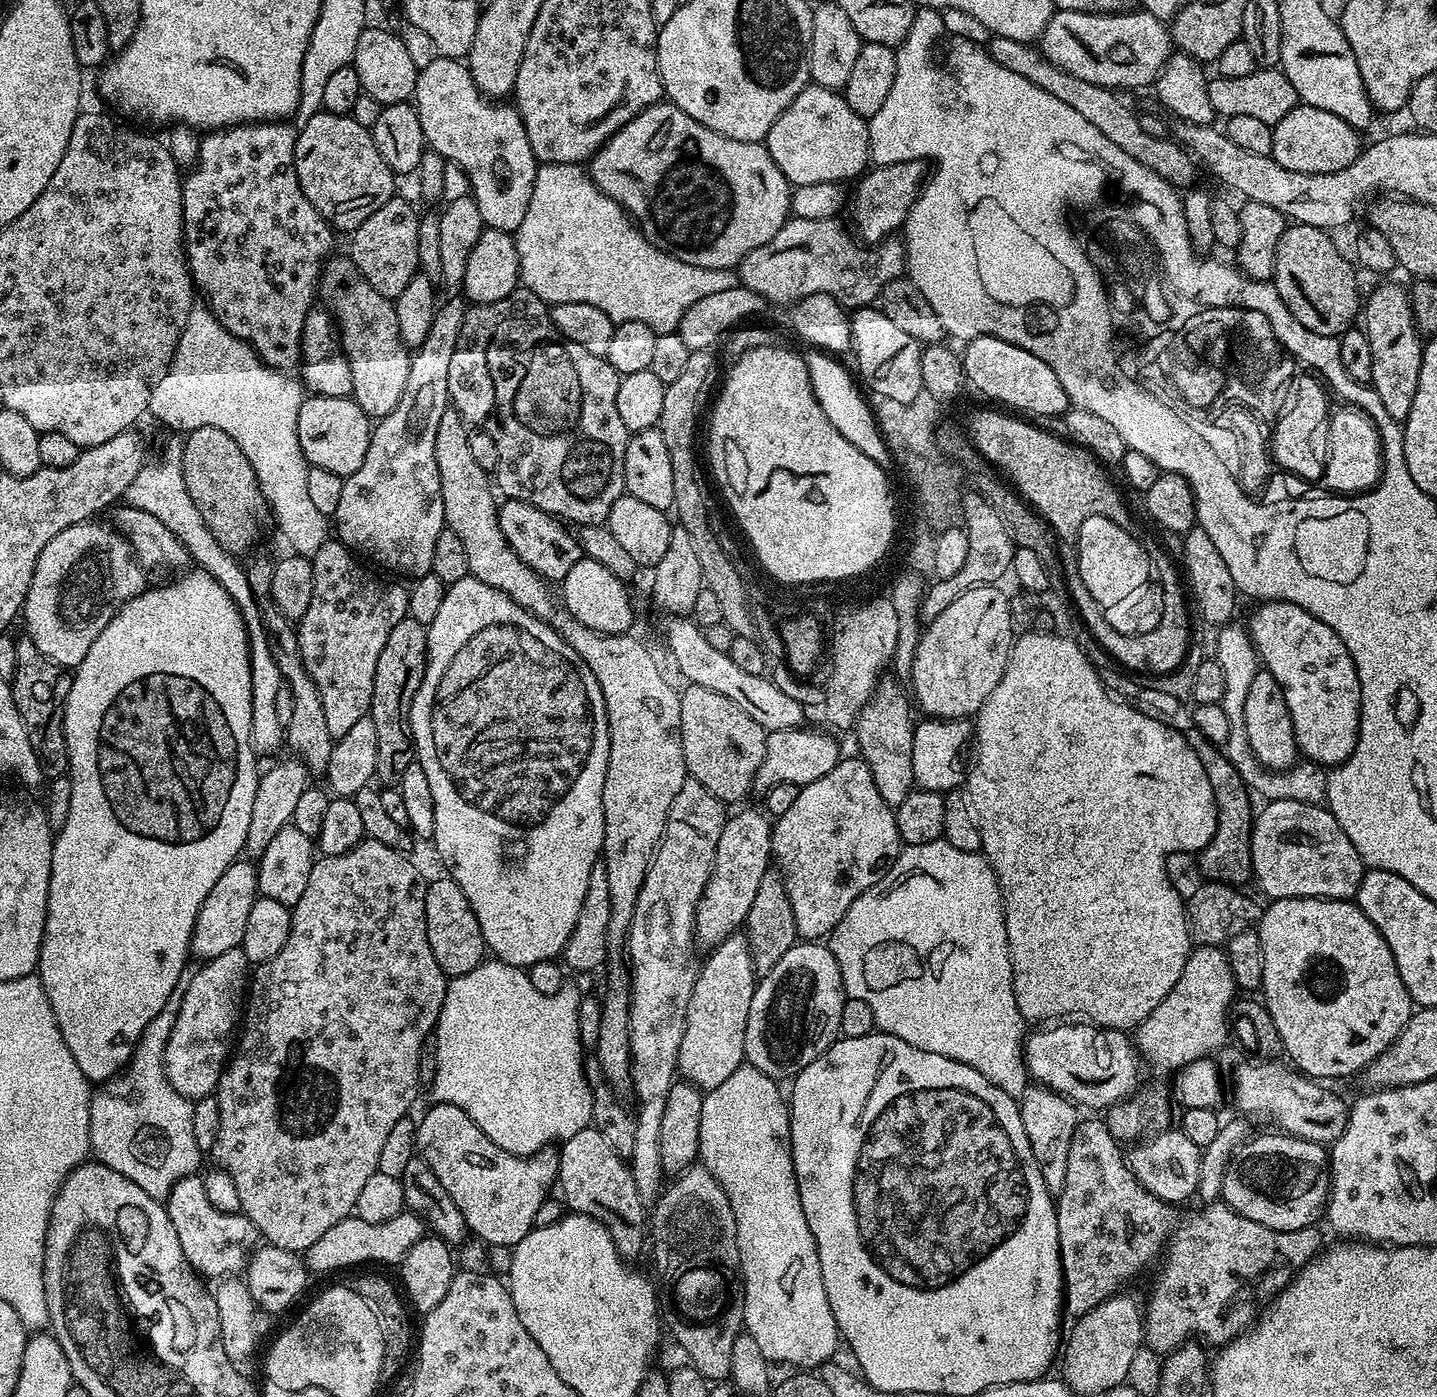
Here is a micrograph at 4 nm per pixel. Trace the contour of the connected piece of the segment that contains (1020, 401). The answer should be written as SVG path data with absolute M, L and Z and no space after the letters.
M979 336L963 345L962 359L965 381L971 387L973 384L986 399L993 400L996 403L993 405L1003 406L1028 418L1060 418L1070 407L1066 390L1062 390L1062 382L1058 382L1058 374L1054 374L1054 370L1050 370L1050 366L1046 366L1042 358L1030 354L1030 350L1022 350L1022 346L1002 342L1002 338Z

